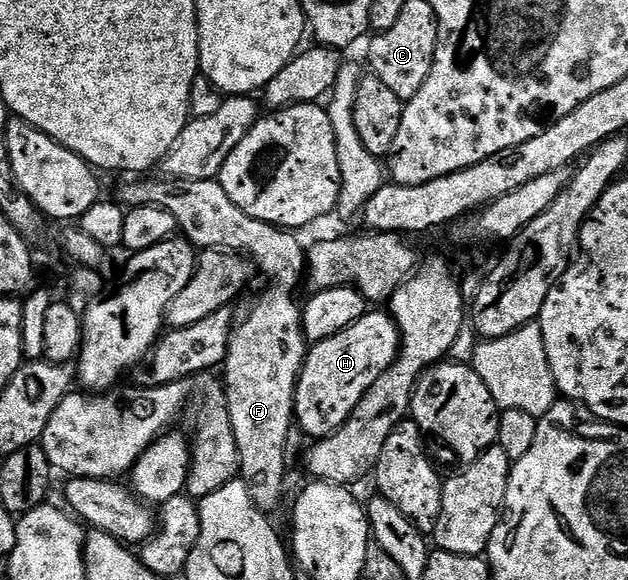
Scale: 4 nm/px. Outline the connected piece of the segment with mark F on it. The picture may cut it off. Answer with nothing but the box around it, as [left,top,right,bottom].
[117,175,309,511]

